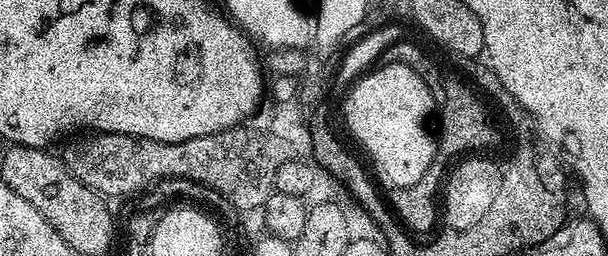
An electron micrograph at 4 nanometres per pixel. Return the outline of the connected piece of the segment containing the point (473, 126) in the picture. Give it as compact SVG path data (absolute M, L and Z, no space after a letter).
M454 75L448 76L448 89L442 89L442 85L434 86L435 93L448 93L448 97L443 100L444 132L443 145L440 145L439 157L436 157L436 164L431 165L425 174L422 175L422 179L406 190L406 195L396 195L396 198L390 201L391 212L398 218L399 224L413 234L428 233L432 228L434 228L433 230L437 228L438 205L437 202L435 205L428 197L435 195L436 188L438 188L437 193L441 188L442 178L446 173L445 169L442 168L442 159L448 157L449 154L455 153L457 150L467 154L471 152L471 148L474 145L481 145L483 140L486 139L485 124L482 123L482 117L478 115L478 107L475 106L476 101L472 101L472 97L467 96L468 88L469 86L463 80L460 80L459 83L454 83Z

